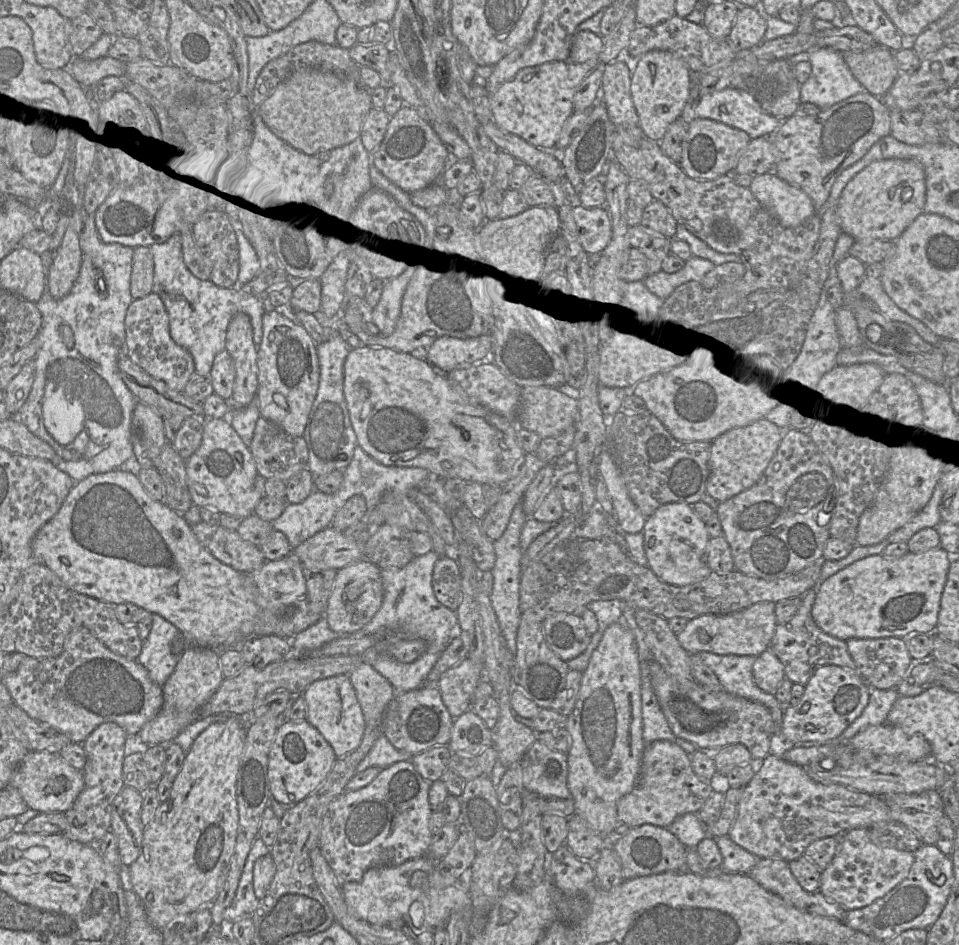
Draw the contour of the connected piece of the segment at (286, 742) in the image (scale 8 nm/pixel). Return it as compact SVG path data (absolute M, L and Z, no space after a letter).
M307 720L280 723L268 761L271 797L285 807L300 803L322 785L336 759L331 745Z

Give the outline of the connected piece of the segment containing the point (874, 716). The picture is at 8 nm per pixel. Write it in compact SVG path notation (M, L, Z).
M868 686L868 703L861 714L835 739L828 742L847 741L863 729L882 724L893 703L898 698L895 688L878 689Z

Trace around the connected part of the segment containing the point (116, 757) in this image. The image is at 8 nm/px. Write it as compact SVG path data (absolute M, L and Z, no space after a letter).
M106 722L99 725L86 738L82 746L87 761L82 770L84 788L74 801L73 806L65 812L67 828L63 833L66 838L85 845L97 844L111 829L112 804L124 787L123 760L127 734L116 723Z

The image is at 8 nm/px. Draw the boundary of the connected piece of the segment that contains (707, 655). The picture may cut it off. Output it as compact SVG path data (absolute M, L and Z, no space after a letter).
M700 652L696 655L699 655L701 661L713 671L724 691L763 704L776 725L775 734L780 733L784 706L773 694L762 691L755 684L752 667L756 657L710 652Z

